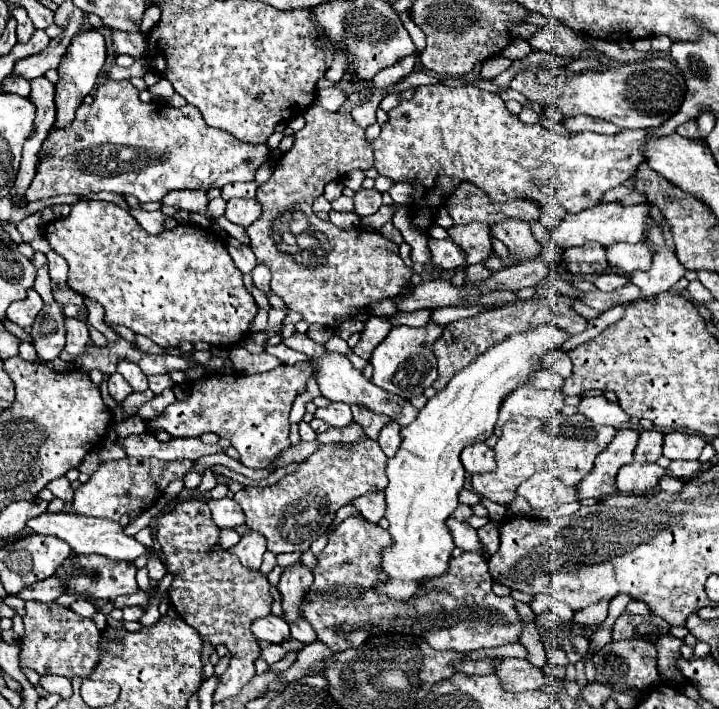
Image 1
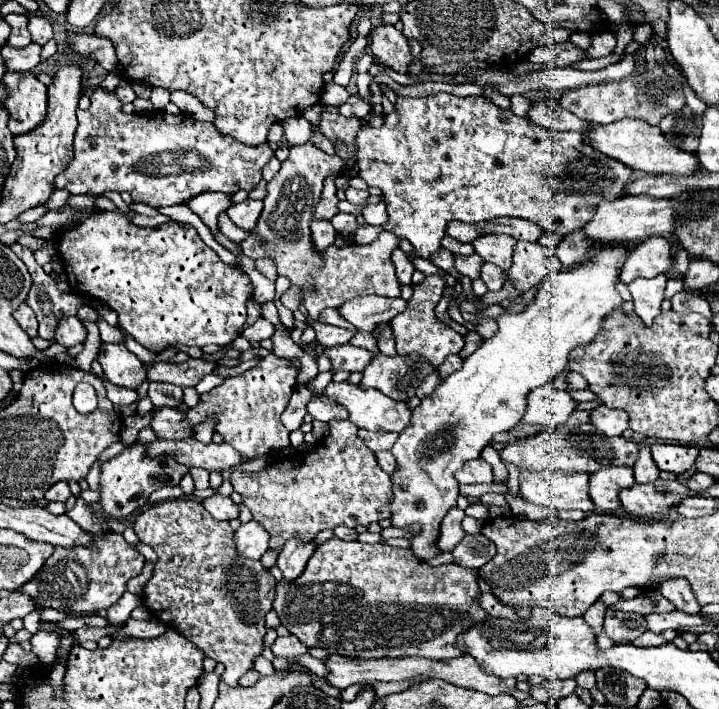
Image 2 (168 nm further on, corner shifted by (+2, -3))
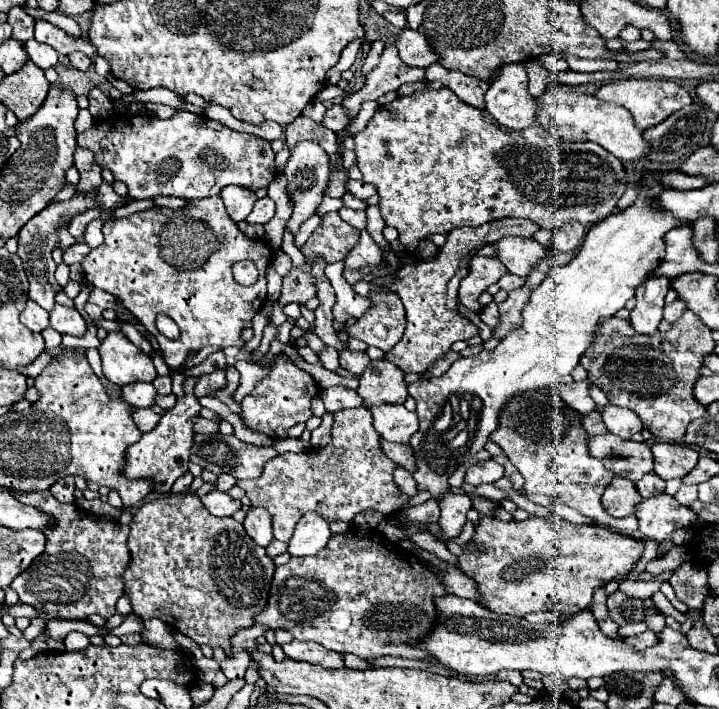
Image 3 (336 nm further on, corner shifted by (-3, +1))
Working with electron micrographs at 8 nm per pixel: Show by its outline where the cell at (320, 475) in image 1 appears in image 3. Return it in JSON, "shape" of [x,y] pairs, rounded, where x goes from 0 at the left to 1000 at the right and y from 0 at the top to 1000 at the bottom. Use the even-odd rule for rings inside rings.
{"shape":[[[487,575],[473,578],[465,584],[465,601],[462,601],[462,623],[451,632],[434,632],[431,638],[398,638],[387,640],[376,652],[370,652],[364,669],[350,677],[328,677],[328,685],[334,685],[342,700],[348,702],[350,714],[364,714],[378,725],[381,739],[381,759],[389,764],[401,764],[406,759],[412,736],[426,722],[442,722],[453,736],[490,736],[495,725],[520,719],[531,728],[542,731],[554,725],[562,714],[570,711],[570,700],[565,700],[551,680],[545,677],[545,666],[551,660],[551,652],[545,652],[529,632],[529,612],[517,601],[515,581],[509,575]]]}

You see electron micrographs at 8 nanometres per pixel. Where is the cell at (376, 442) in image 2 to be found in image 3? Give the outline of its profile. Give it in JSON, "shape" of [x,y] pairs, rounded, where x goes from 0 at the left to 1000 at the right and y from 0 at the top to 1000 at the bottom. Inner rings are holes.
{"shape":[[[531,618],[531,635],[542,643],[542,649],[548,649],[551,654],[567,660],[570,666],[576,666],[576,640],[570,635],[567,626],[554,626],[554,623],[540,623]]]}

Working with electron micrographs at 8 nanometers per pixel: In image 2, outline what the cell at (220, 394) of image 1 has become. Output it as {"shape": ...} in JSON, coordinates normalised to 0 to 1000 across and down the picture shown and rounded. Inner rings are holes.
{"shape":[[[382,499],[369,502],[355,519],[313,533],[313,539],[288,556],[280,556],[280,567],[260,578],[260,598],[274,601],[277,595],[299,587],[302,609],[316,626],[321,626],[341,649],[374,640],[385,632],[402,629],[402,606],[391,598],[391,584],[402,570],[408,550],[413,547],[413,519],[402,508]]]}

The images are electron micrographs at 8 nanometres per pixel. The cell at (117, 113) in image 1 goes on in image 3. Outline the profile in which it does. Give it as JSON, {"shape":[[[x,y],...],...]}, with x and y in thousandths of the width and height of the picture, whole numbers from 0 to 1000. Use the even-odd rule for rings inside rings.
{"shape":[[[245,158],[234,169],[223,169],[214,161],[184,164],[147,164],[131,169],[125,183],[108,189],[108,206],[131,217],[131,231],[150,237],[161,254],[175,257],[178,271],[189,282],[211,282],[217,276],[245,276],[256,282],[281,282],[300,276],[312,262],[339,262],[345,268],[370,265],[381,251],[381,212],[373,197],[353,189],[325,186],[306,172],[267,158]]]}

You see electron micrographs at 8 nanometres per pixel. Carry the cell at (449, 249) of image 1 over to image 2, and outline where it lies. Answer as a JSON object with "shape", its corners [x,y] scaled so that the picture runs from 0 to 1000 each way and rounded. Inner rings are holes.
{"shape":[[[658,358],[658,361],[652,361],[652,364],[633,361],[633,378],[636,378],[644,389],[650,389],[650,392],[655,392],[655,395],[663,395],[663,392],[666,392],[669,375],[672,375],[672,367],[669,367],[666,358]]]}

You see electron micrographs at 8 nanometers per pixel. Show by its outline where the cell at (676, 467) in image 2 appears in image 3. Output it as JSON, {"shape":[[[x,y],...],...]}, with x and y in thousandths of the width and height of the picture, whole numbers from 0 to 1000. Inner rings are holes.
{"shape":[[[912,623],[907,629],[907,640],[910,640],[910,666],[921,677],[951,674],[971,652],[971,638],[949,626]]]}

